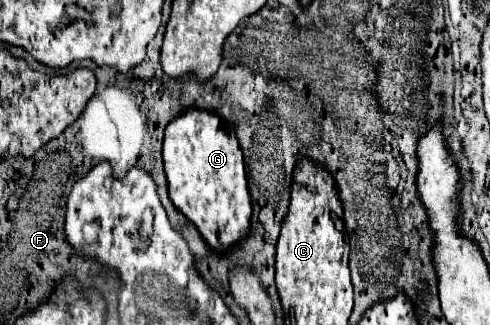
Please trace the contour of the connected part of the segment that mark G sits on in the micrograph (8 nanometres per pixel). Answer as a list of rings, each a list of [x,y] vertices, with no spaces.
[[[183,109],[165,129],[163,163],[169,181],[169,197],[175,207],[193,221],[215,251],[227,251],[249,231],[251,199],[245,159],[233,129],[221,129],[225,121],[207,109]]]

